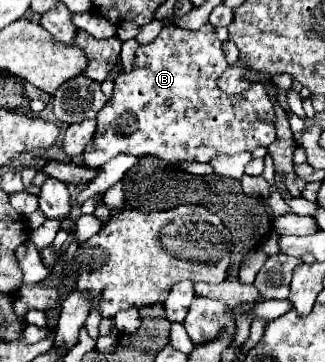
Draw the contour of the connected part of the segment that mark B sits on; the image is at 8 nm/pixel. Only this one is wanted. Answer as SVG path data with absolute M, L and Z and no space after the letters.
M211 23L203 25L199 31L187 31L175 25L165 25L153 43L137 47L133 69L115 79L113 99L99 111L97 133L83 153L85 165L103 165L119 153L135 157L155 155L169 163L209 163L217 153L235 155L273 143L275 109L267 95L267 89L261 83L255 83L251 91L241 95L223 93L217 87L217 79L227 67L229 63L225 61L225 53Z

